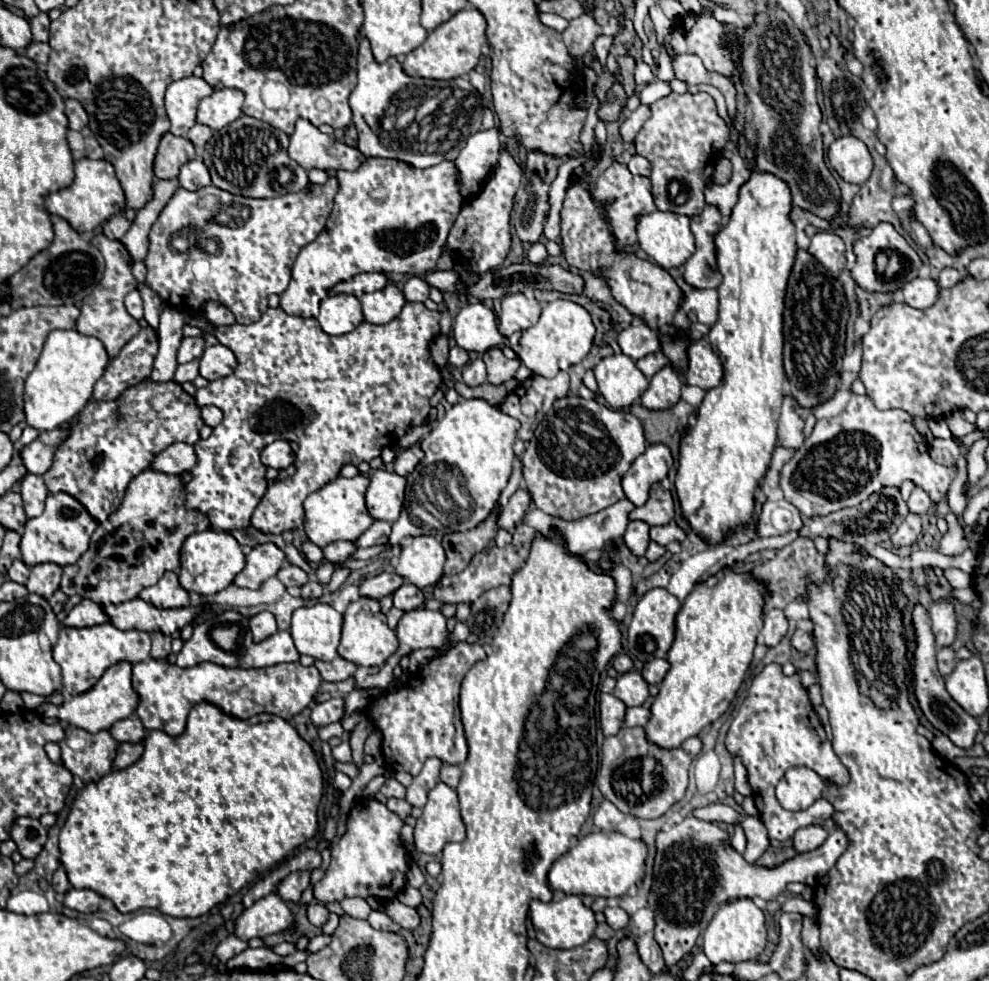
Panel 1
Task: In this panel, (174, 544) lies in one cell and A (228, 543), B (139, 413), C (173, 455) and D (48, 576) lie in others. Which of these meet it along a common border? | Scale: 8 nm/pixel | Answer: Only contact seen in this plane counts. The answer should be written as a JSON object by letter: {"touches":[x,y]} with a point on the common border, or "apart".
{"A":{"touches":[182,544]},"B":{"touches":[124,494]},"C":{"touches":[164,472]},"D":{"touches":[60,578]}}

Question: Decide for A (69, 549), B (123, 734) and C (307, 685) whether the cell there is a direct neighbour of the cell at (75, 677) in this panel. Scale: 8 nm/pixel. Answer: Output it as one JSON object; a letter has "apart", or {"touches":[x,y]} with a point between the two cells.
{"A":"apart","B":"apart","C":{"touches":[140,661]}}

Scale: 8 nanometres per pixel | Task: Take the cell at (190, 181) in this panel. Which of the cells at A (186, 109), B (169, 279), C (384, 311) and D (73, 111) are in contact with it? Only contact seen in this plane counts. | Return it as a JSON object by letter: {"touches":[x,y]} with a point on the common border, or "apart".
{"A":"apart","B":{"touches":[195,189]},"C":"apart","D":"apart"}

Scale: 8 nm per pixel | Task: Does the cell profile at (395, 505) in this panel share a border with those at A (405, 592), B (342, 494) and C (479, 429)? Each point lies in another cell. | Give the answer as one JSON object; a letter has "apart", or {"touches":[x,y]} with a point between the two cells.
{"A":"apart","B":{"touches":[365,499]},"C":{"touches":[403,500]}}

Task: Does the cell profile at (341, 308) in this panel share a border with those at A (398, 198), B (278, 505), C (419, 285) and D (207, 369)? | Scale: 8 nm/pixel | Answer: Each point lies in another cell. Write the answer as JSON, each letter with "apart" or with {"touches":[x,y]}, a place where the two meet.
{"A":{"touches":[319,305]},"B":{"touches":[336,335]},"C":"apart","D":"apart"}

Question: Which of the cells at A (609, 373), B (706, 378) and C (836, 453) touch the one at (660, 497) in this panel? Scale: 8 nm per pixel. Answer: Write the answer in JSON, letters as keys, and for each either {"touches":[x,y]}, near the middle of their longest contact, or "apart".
{"A":"apart","B":"apart","C":"apart"}

